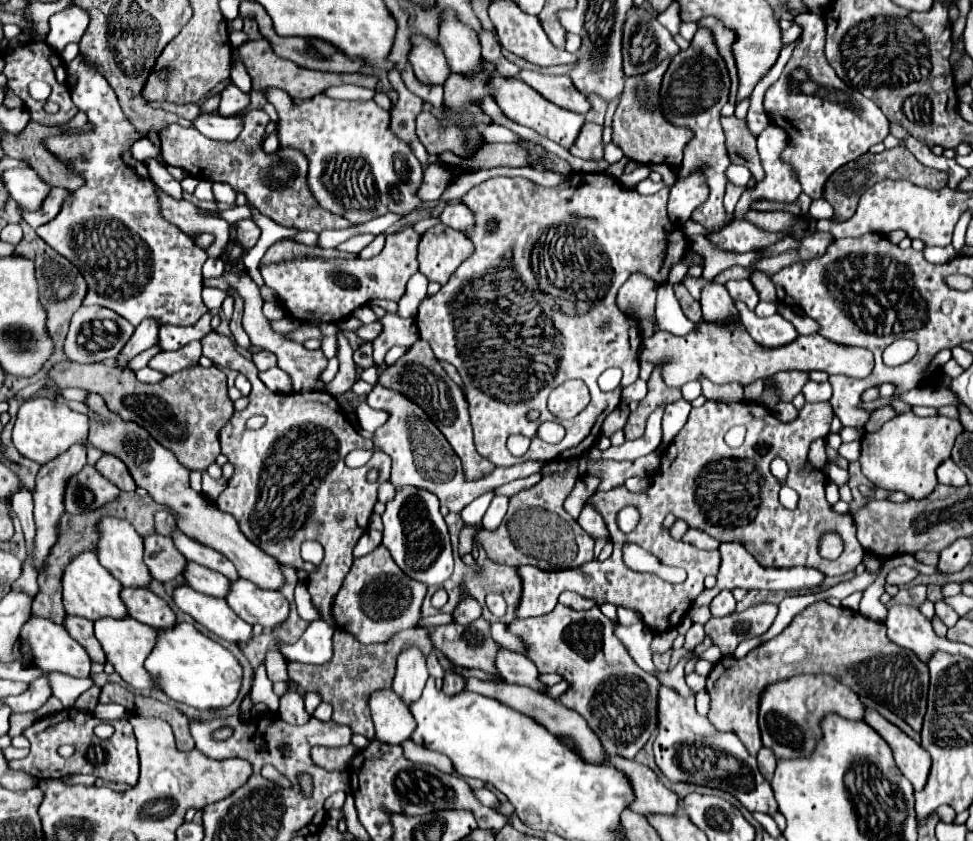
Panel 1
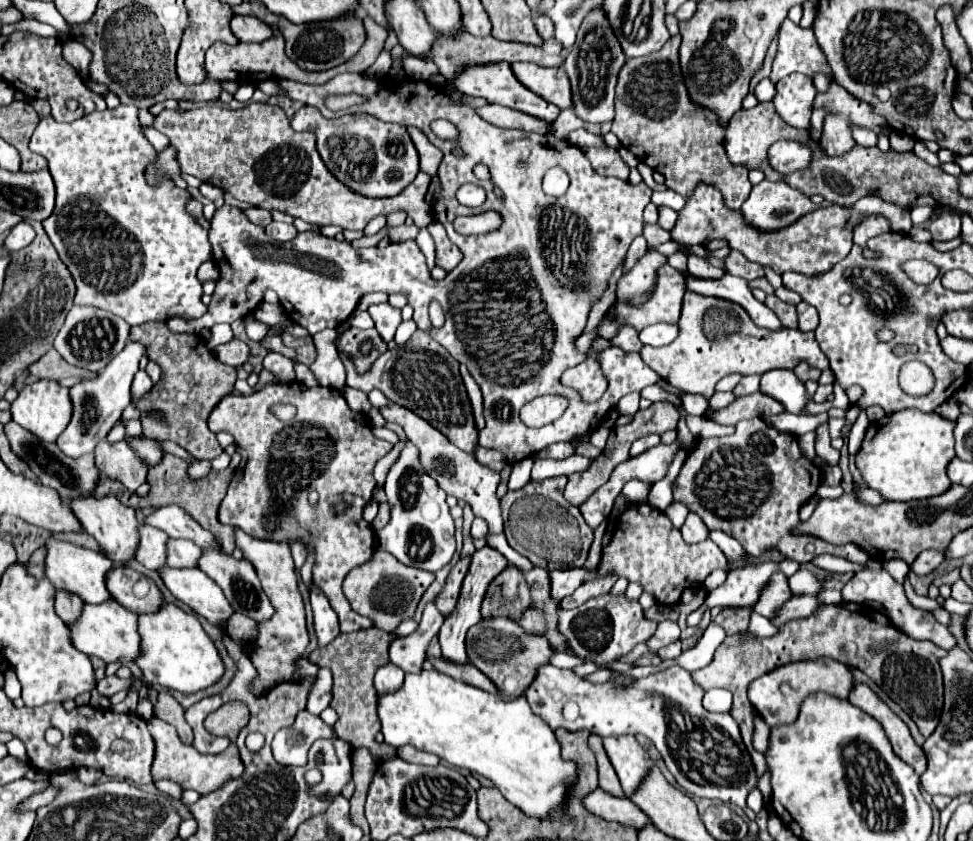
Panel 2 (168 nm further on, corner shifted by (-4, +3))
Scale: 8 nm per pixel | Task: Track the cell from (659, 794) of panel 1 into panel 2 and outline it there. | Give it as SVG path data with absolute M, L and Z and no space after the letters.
M635 736L603 738L603 746L621 780L625 796L631 798L649 774L649 770L655 766L655 762L649 758L647 750L637 744Z

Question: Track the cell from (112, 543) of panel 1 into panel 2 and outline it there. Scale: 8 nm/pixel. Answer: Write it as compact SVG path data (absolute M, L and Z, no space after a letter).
M89 496L77 502L71 502L71 510L79 518L83 530L99 542L101 550L111 562L115 562L117 566L127 566L135 558L139 548L139 520L133 508L123 506L115 496L105 496L101 500Z

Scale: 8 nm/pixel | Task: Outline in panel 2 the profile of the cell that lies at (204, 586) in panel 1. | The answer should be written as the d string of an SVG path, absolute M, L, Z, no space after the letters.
M169 540L167 566L171 568L197 568L201 558L201 548L185 540Z

